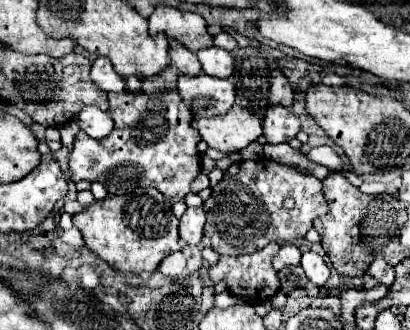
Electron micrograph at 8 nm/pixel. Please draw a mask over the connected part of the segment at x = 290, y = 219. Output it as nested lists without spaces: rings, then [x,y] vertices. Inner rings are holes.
[[[256,159],[242,161],[240,171],[234,177],[224,177],[212,187],[212,195],[204,201],[204,211],[208,215],[204,235],[210,247],[220,255],[244,255],[256,251],[270,241],[294,241],[304,239],[312,221],[328,213],[328,205],[322,195],[322,181],[314,175],[300,173],[294,167]],[[292,197],[296,207],[286,211],[282,201]]]

